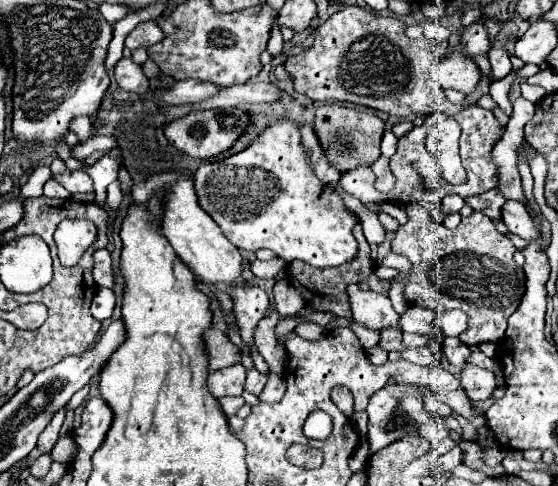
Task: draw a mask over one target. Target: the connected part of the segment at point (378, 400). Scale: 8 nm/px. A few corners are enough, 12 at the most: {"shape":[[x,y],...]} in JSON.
{"shape":[[386,384],[368,406],[370,456],[430,420],[416,386]]}

